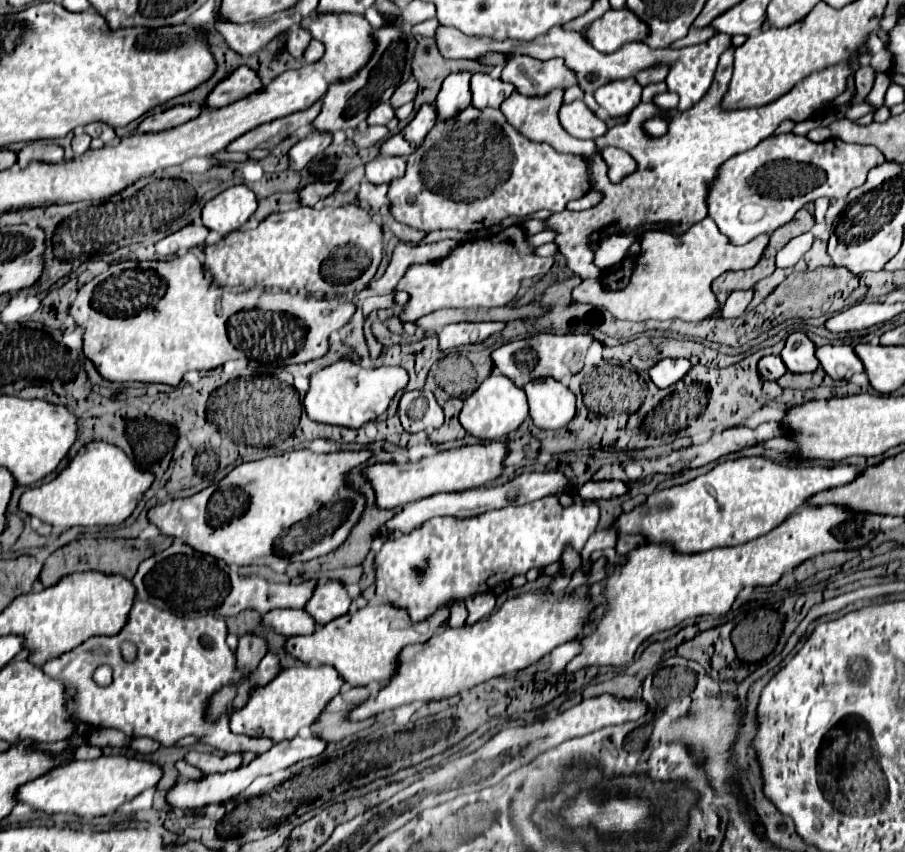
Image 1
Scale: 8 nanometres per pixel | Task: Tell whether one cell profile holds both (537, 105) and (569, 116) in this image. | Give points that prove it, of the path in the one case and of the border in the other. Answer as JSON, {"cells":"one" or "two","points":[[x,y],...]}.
{"cells":"two","points":[[563,103],[558,110],[558,118],[564,130],[576,138],[596,141]]}

